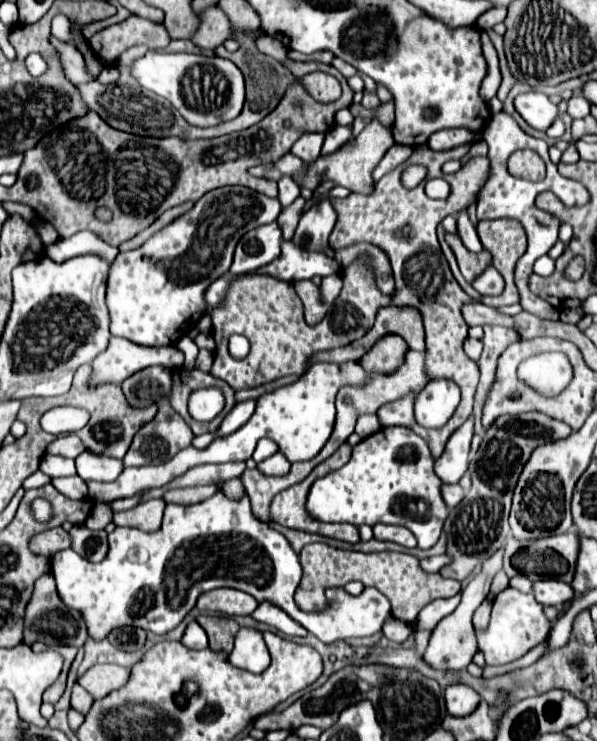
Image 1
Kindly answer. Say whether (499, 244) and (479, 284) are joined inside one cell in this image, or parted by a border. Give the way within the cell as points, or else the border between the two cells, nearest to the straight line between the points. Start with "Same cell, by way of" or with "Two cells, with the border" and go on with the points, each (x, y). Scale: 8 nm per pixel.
Two cells, with the border (482, 296), (501, 295), (505, 287), (504, 278), (502, 277), (502, 275), (500, 275), (500, 273), (498, 273), (498, 270), (492, 264)

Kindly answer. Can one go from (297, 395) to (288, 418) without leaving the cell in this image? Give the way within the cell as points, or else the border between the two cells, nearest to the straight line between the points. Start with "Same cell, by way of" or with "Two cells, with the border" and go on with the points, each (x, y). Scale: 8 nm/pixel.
Same cell, by way of (297, 413)

